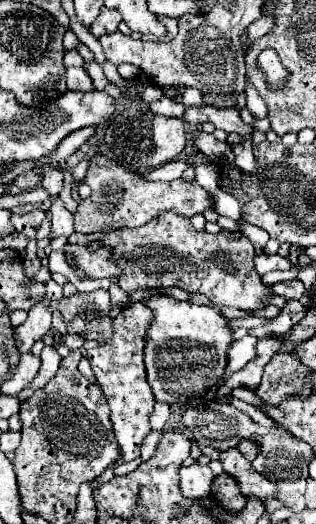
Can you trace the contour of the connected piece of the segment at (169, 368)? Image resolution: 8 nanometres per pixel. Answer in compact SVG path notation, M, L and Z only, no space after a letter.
M153 296L145 304L155 310L153 326L149 326L145 336L145 368L157 402L185 404L203 400L227 368L227 350L233 344L229 320L217 308L167 296Z

